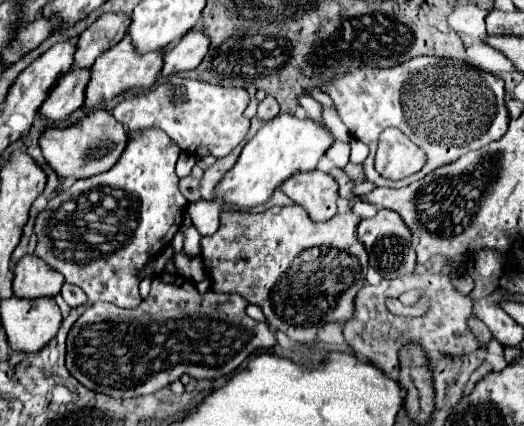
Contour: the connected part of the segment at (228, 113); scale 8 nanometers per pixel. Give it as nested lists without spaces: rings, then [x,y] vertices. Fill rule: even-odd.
[[[173,74],[167,82],[157,84],[153,90],[147,90],[135,98],[123,100],[113,116],[127,130],[143,130],[149,126],[161,128],[171,140],[179,144],[183,152],[189,152],[197,158],[215,156],[223,158],[247,136],[251,120],[245,118],[245,108],[249,104],[249,94],[243,88],[223,88],[217,84],[207,84],[201,80],[183,78]]]

